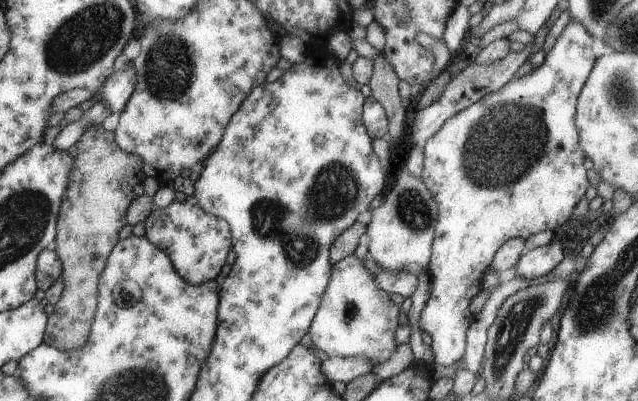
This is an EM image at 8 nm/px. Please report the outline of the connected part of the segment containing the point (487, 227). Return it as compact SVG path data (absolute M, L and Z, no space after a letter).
M570 23L558 37L557 42L551 51L545 55L544 62L539 68L533 69L521 78L513 78L505 83L499 90L489 93L487 96L475 102L471 106L464 108L455 116L452 116L443 126L426 142L424 147L424 167L420 176L423 184L431 191L438 204L438 221L435 225L434 239L432 244L432 255L428 264L428 274L431 278L431 295L426 301L419 318L419 328L422 332L427 332L432 338L431 348L434 352L434 363L444 367L455 365L464 356L466 351L466 332L471 324L473 315L469 311L471 299L482 290L482 276L490 268L495 253L508 240L521 237L527 240L530 236L541 231L553 231L554 228L565 224L572 218L573 209L582 202L585 190L589 188L587 180L587 170L585 169L585 154L580 145L578 128L576 127L576 108L579 93L586 84L587 77L595 64L596 58L593 55L593 39L582 24Z

